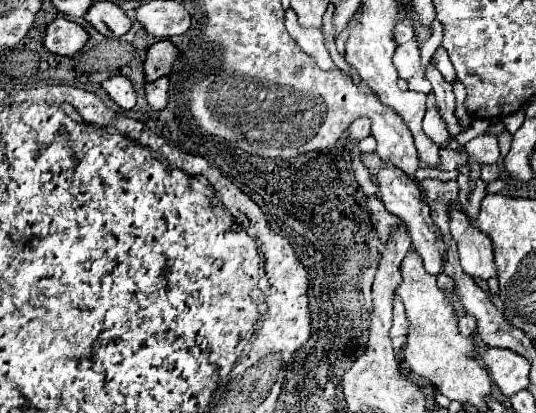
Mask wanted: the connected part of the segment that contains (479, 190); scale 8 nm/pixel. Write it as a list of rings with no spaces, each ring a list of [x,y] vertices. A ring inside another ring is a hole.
[[[462,165],[458,171],[460,171],[460,177],[458,177],[458,183],[460,183],[460,205],[466,211],[466,215],[470,217],[470,221],[474,221],[476,215],[478,215],[478,209],[480,209],[480,201],[486,195],[486,185],[484,183],[476,183],[476,187],[472,189],[468,185],[468,167]]]

